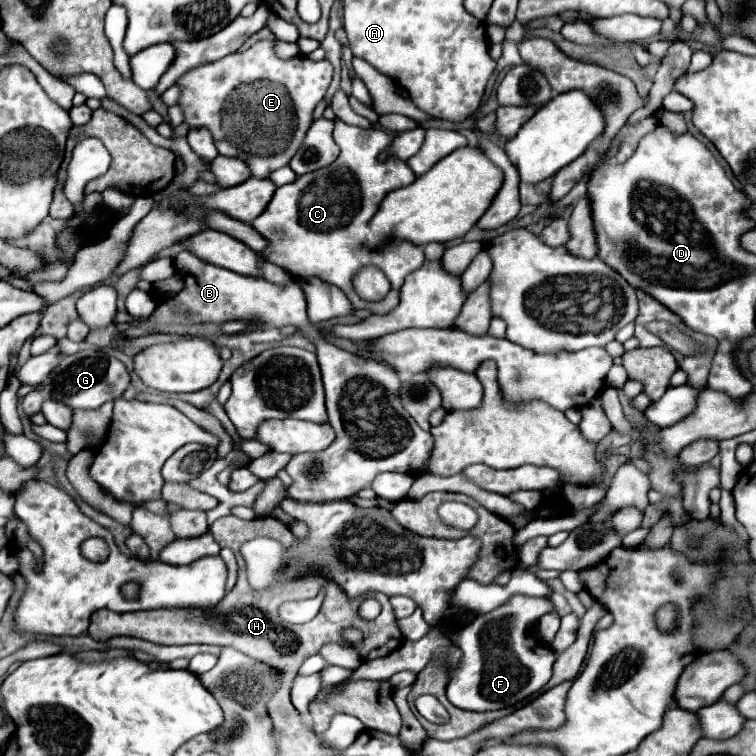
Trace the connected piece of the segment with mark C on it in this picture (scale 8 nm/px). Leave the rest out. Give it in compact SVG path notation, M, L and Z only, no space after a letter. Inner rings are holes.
M338 118L334 124L334 140L340 146L340 156L336 162L316 172L304 174L286 186L280 186L264 214L260 214L252 226L270 242L270 246L262 252L266 260L292 272L294 278L318 276L324 282L338 286L352 302L354 310L370 310L372 314L384 316L398 306L404 278L422 266L424 246L394 238L384 242L380 250L372 252L358 236L358 228L372 220L388 192L412 184L416 174L412 174L412 168L404 160L398 160L392 154L380 162L380 154L392 144L392 136L388 132L348 126ZM362 266L378 266L390 280L392 290L384 300L360 302L356 296L352 288L352 276Z

